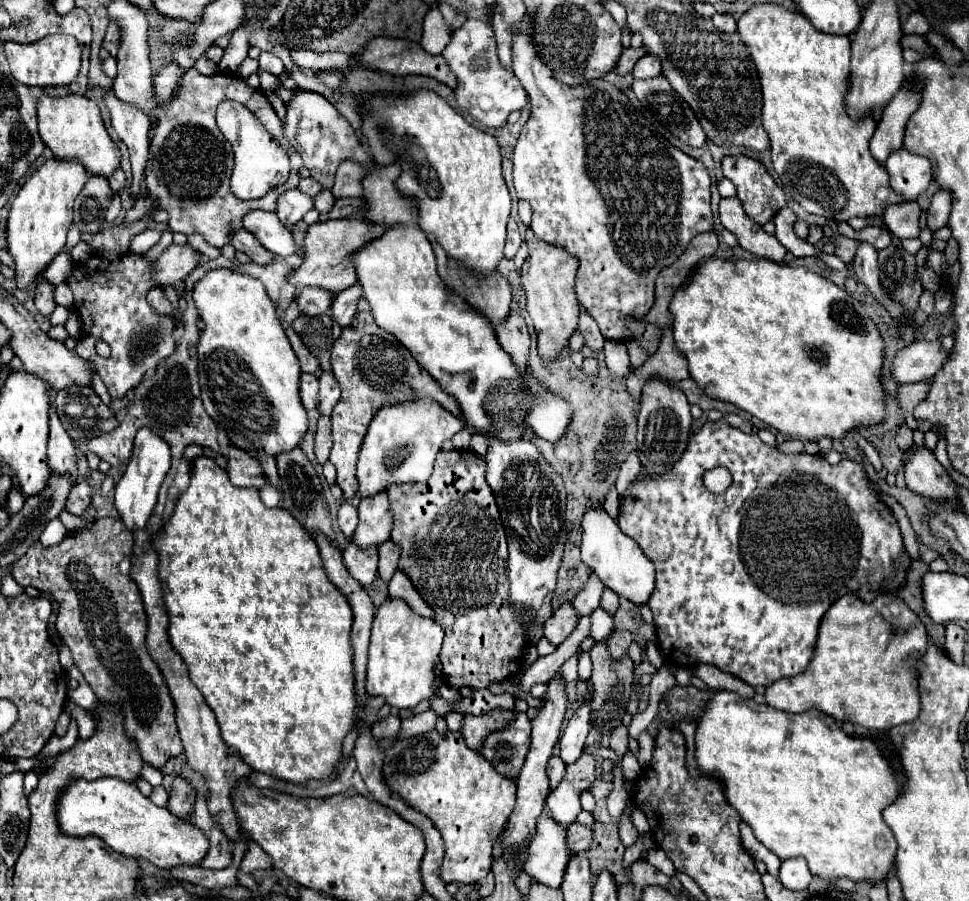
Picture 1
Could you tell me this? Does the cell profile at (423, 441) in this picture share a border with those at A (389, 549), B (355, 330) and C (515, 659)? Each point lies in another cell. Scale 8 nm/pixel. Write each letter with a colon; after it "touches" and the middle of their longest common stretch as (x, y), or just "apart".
A: apart
B: touches (378, 411)
C: touches (418, 481)

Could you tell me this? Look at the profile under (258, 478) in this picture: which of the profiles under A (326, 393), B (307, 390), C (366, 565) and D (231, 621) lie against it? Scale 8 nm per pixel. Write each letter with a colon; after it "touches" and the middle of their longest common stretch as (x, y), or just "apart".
A: apart
B: apart
C: apart
D: touches (236, 485)

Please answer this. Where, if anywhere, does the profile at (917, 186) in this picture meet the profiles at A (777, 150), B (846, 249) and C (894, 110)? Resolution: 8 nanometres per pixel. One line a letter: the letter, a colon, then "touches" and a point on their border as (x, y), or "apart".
A: touches (890, 184)
B: apart
C: touches (890, 153)

